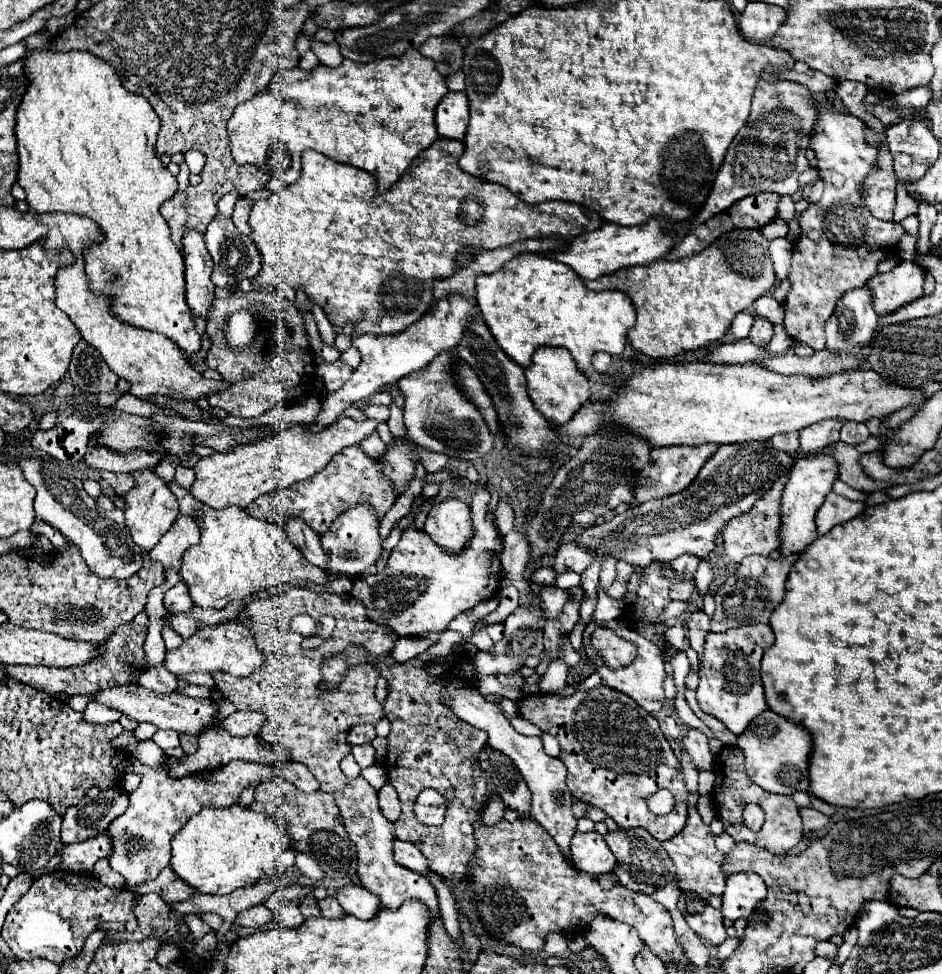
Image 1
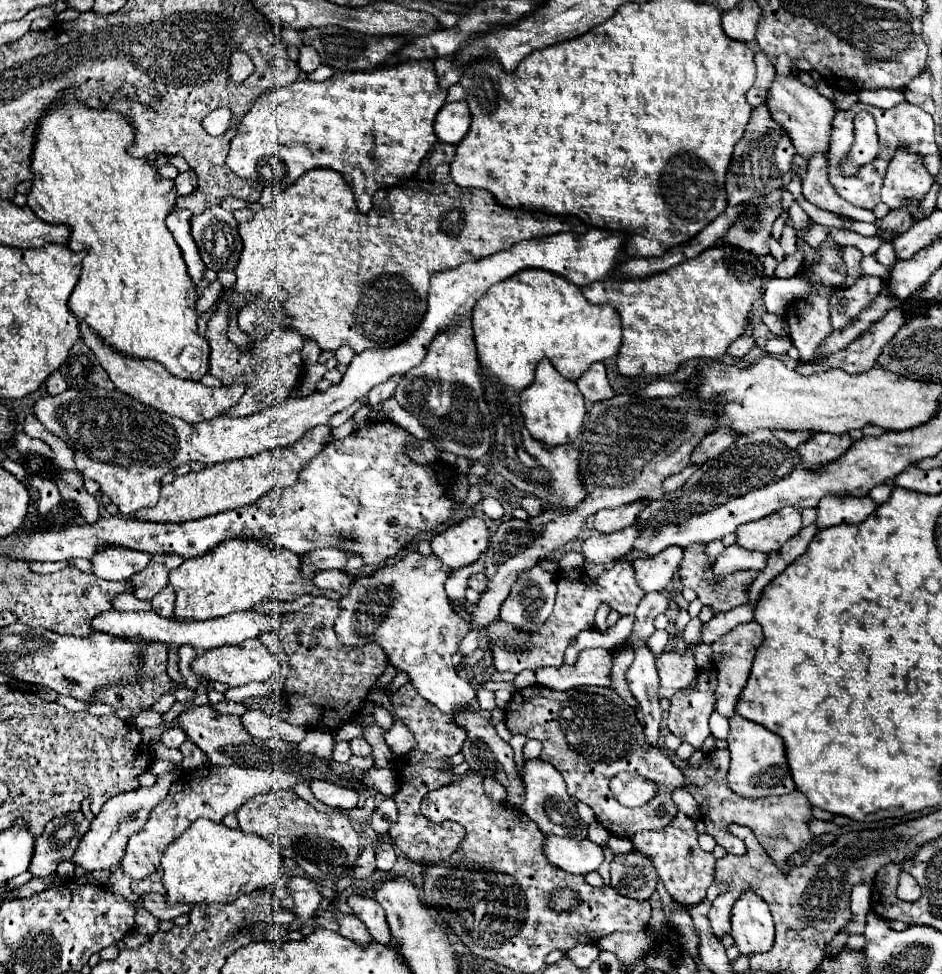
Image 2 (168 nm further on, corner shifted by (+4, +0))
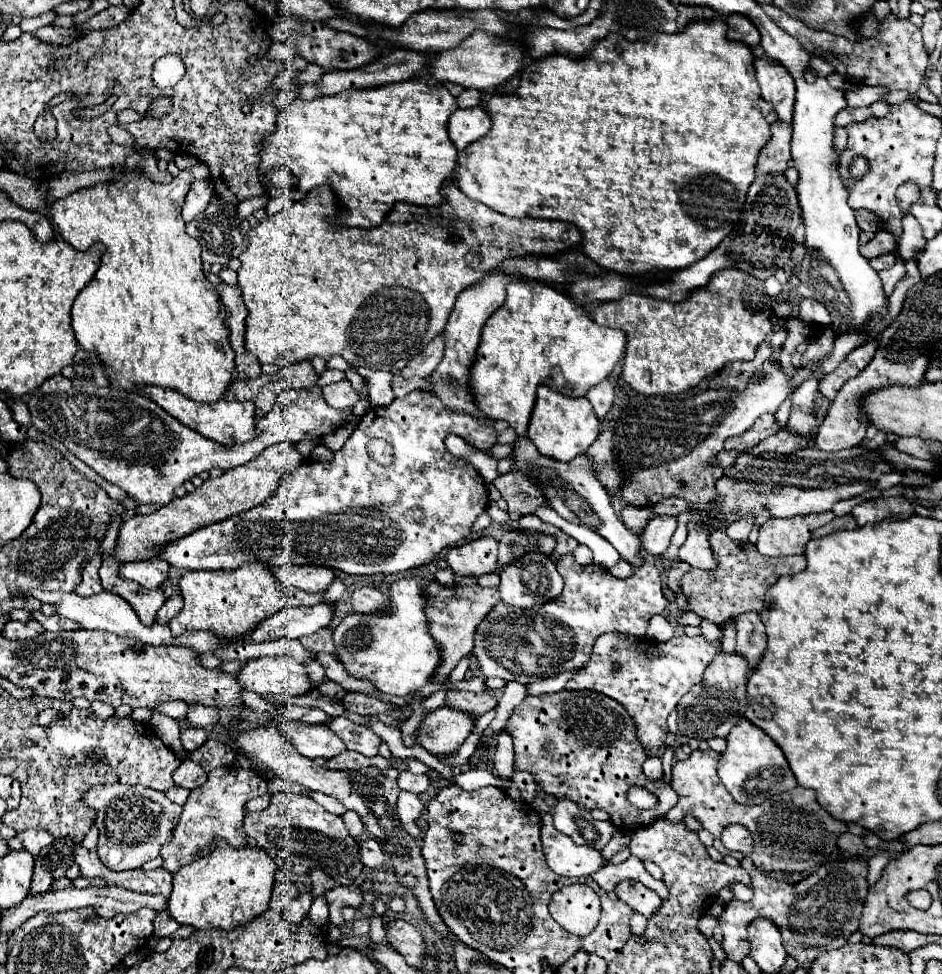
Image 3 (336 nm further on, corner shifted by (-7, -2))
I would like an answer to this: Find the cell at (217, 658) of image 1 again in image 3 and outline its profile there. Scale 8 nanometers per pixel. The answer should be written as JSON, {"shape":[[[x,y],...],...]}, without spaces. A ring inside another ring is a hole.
{"shape":[[[285,655],[249,659],[239,669],[237,679],[243,689],[273,695],[303,695],[313,687],[305,667]]]}

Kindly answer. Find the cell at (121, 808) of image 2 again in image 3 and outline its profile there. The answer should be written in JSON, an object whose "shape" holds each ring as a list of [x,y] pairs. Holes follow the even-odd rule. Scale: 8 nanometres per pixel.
{"shape":[[[99,785],[87,793],[85,801],[97,811],[97,853],[101,863],[111,871],[139,869],[145,861],[155,859],[181,815],[181,805],[169,801],[165,793],[143,785]]]}

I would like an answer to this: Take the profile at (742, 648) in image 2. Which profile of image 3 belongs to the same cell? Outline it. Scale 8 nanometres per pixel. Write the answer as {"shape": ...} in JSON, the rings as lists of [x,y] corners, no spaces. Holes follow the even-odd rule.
{"shape":[[[759,613],[739,615],[735,655],[743,657],[749,663],[749,667],[755,669],[757,663],[763,659],[765,649],[767,649],[767,635],[765,635],[765,625]]]}

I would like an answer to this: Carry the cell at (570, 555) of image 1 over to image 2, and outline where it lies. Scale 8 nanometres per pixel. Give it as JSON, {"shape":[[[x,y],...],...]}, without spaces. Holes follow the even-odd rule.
{"shape":[[[636,525],[624,527],[610,535],[594,535],[584,541],[582,555],[586,557],[586,561],[606,565],[606,563],[618,561],[626,553],[630,553],[634,549],[634,541],[638,537],[640,537],[640,529]]]}

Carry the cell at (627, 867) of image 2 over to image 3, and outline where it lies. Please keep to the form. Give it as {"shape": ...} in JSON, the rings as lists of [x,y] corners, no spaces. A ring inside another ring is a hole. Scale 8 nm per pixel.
{"shape":[[[633,879],[621,881],[615,887],[615,893],[621,901],[625,901],[631,909],[635,909],[637,913],[645,917],[651,917],[655,911],[659,911],[659,903],[663,903],[655,891],[647,889],[643,883],[633,881]]]}

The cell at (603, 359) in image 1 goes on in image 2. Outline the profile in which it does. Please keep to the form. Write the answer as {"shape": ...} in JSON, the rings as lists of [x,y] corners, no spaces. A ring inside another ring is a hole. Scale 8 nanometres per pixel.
{"shape":[[[602,363],[592,365],[592,369],[588,369],[588,373],[584,373],[584,377],[580,377],[580,381],[576,385],[588,403],[598,403],[598,401],[610,399],[614,395],[612,387],[608,385],[606,369]]]}

